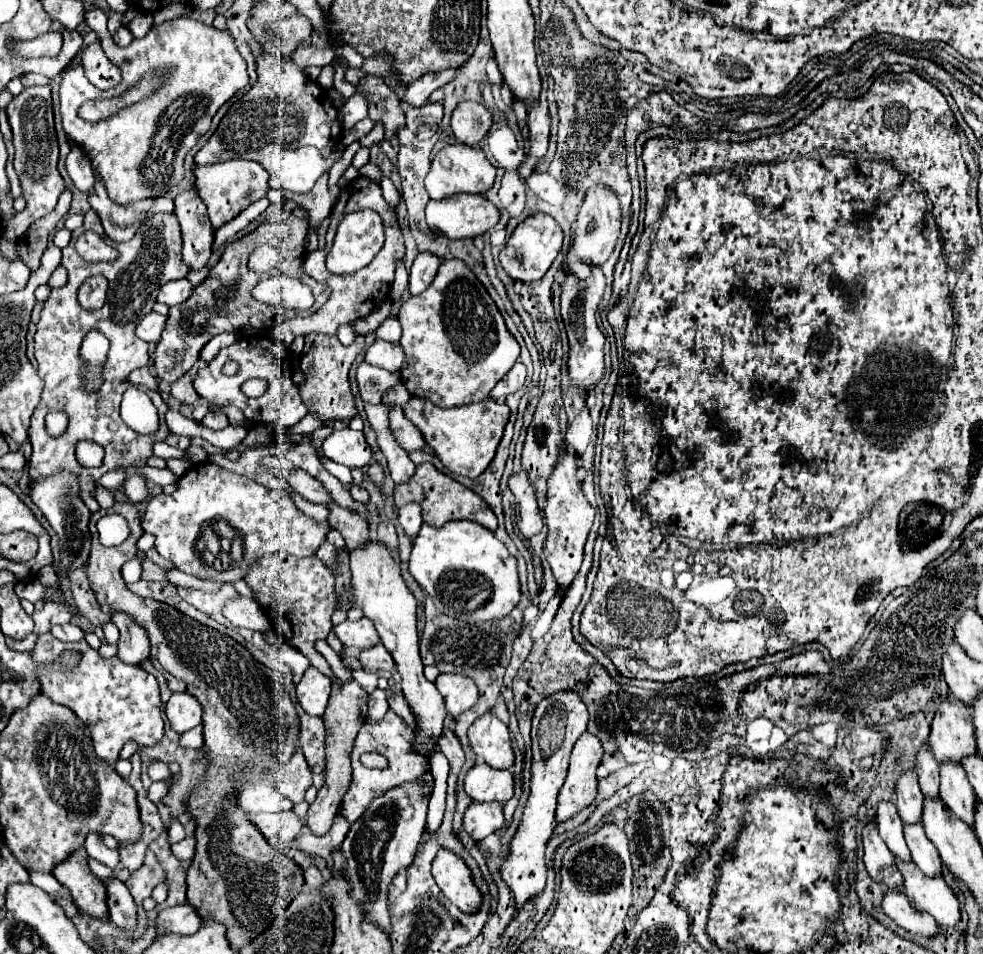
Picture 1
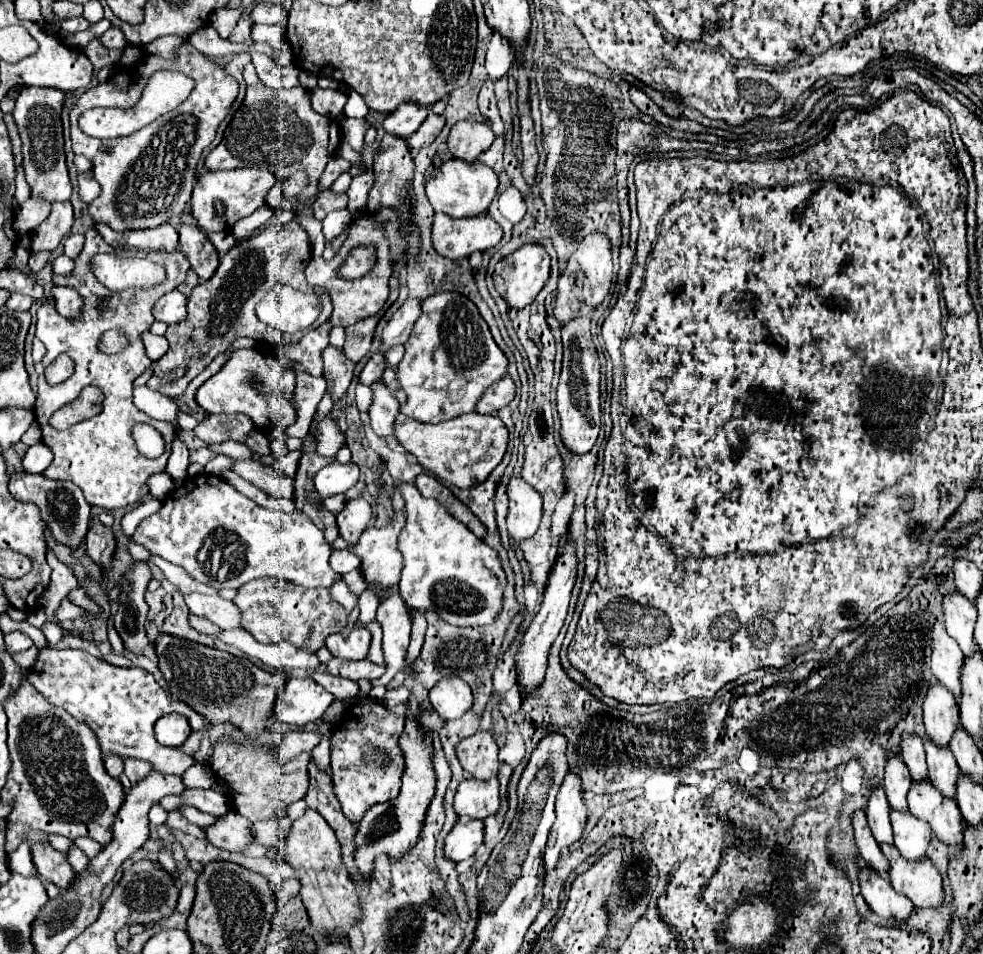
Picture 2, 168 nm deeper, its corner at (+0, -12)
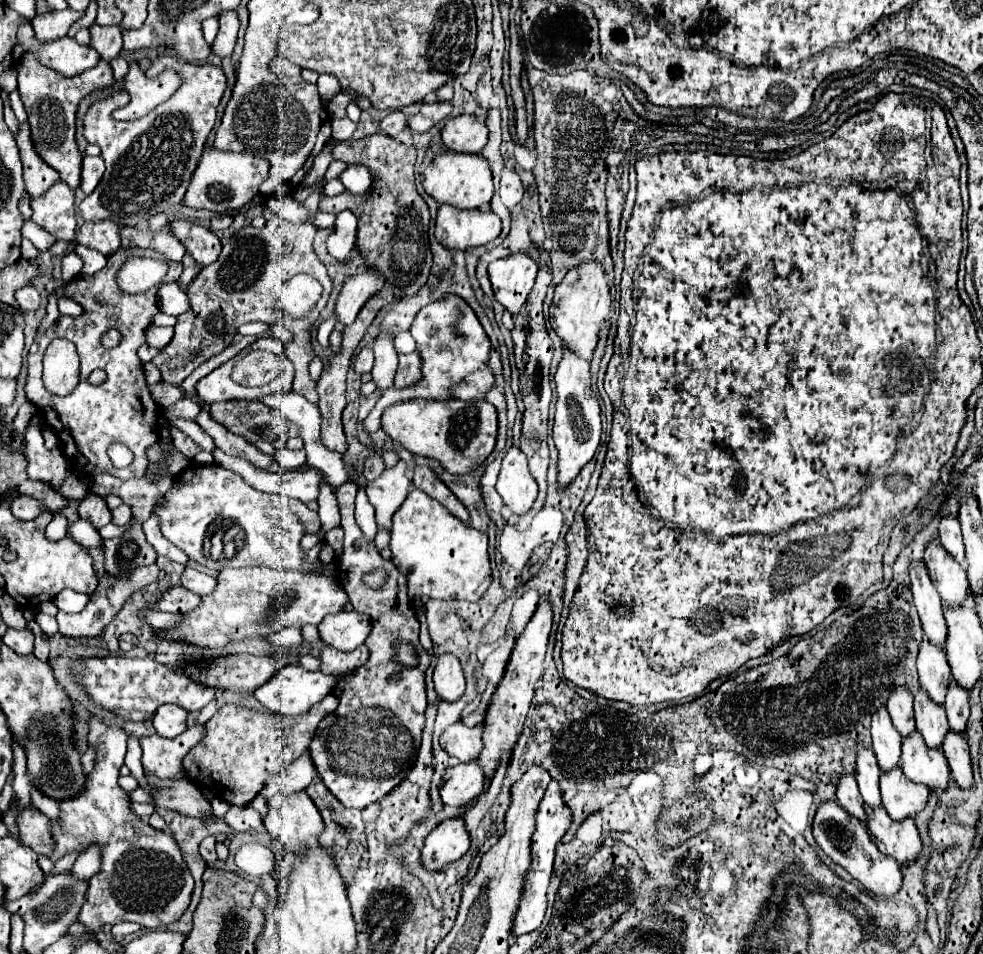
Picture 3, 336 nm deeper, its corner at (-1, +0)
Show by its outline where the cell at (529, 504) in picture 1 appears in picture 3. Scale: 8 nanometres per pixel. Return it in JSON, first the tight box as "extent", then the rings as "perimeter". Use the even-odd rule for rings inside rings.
{"extent":[497,446,537,514],"perimeter":[[[511,446],[503,458],[497,492],[505,506],[515,514],[525,514],[537,498],[537,482],[527,468],[525,454],[517,446]]]}

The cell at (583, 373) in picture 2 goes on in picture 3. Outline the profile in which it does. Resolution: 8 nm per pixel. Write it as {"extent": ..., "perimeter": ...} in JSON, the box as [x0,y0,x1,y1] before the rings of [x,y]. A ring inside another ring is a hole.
{"extent":[553,348,601,490],"perimeter":[[[563,348],[563,360],[555,374],[557,384],[557,410],[553,424],[553,440],[559,452],[557,460],[557,490],[565,490],[581,468],[595,456],[595,450],[601,440],[601,408],[597,394],[591,390],[591,372],[589,360],[579,360]]]}

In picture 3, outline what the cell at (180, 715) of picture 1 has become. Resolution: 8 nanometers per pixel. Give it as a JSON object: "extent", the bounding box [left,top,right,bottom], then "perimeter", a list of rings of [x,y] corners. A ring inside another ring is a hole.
{"extent":[153,704,187,738],"perimeter":[[[165,704],[155,712],[153,728],[163,738],[175,738],[187,728],[187,712],[177,704]]]}

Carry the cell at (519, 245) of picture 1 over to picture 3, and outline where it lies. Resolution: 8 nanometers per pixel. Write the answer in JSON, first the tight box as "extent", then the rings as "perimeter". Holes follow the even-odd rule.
{"extent":[489,256,537,314],"perimeter":[[[507,256],[489,266],[489,282],[497,302],[511,314],[519,314],[537,276],[537,264],[527,256]]]}

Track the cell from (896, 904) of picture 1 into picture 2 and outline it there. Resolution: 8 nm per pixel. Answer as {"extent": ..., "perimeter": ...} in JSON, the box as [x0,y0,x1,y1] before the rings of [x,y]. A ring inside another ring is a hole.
{"extent":[860,870,914,926],"perimeter":[[[860,870],[860,886],[864,900],[880,918],[888,920],[894,926],[900,926],[910,918],[914,904],[910,904],[906,896],[894,892],[892,884],[880,878],[876,872]]]}

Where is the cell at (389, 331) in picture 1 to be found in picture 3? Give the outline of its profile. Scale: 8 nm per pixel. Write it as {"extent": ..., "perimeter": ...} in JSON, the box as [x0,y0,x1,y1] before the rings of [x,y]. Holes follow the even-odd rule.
{"extent":[393,332,415,354],"perimeter":[[[399,332],[393,340],[397,354],[411,354],[415,350],[415,340],[409,332]]]}

